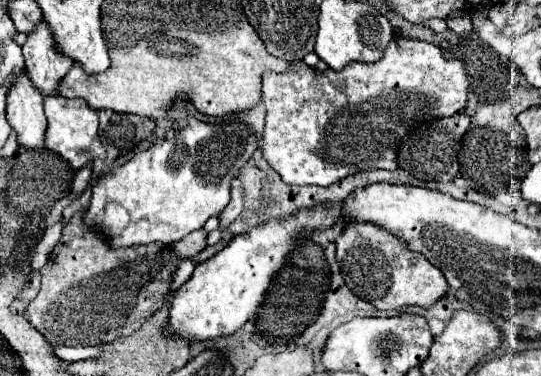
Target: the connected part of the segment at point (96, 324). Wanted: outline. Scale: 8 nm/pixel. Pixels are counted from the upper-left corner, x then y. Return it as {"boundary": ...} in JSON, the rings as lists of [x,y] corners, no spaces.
{"boundary":[[[76,213],[72,221],[62,229],[62,237],[52,249],[48,263],[40,269],[42,287],[38,295],[26,305],[24,313],[32,327],[52,345],[100,345],[124,335],[132,335],[166,301],[170,277],[180,261],[180,257],[176,257],[168,247],[158,247],[156,243],[140,247],[140,255],[134,247],[112,249],[104,237],[82,225],[82,215],[84,213]]]}

